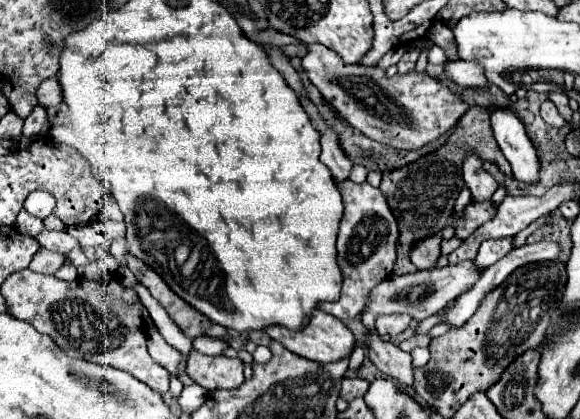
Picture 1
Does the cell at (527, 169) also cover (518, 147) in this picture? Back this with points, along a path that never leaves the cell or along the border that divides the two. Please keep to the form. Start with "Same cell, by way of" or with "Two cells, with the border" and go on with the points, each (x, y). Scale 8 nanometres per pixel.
Same cell, by way of (519, 158)

